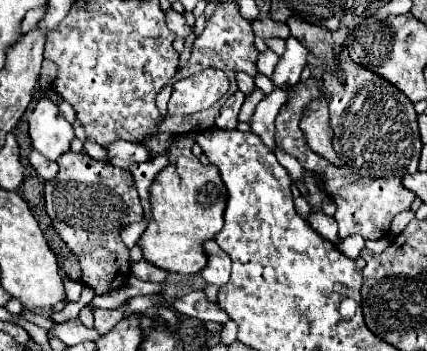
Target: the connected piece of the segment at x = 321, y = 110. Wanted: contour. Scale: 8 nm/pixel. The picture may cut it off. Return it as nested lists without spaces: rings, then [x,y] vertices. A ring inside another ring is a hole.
[[[323,97],[313,99],[299,123],[307,145],[321,157],[325,157],[331,165],[341,167],[339,157],[335,155],[333,147],[331,147],[331,139],[333,139],[333,129],[329,125],[329,107],[327,101]]]

